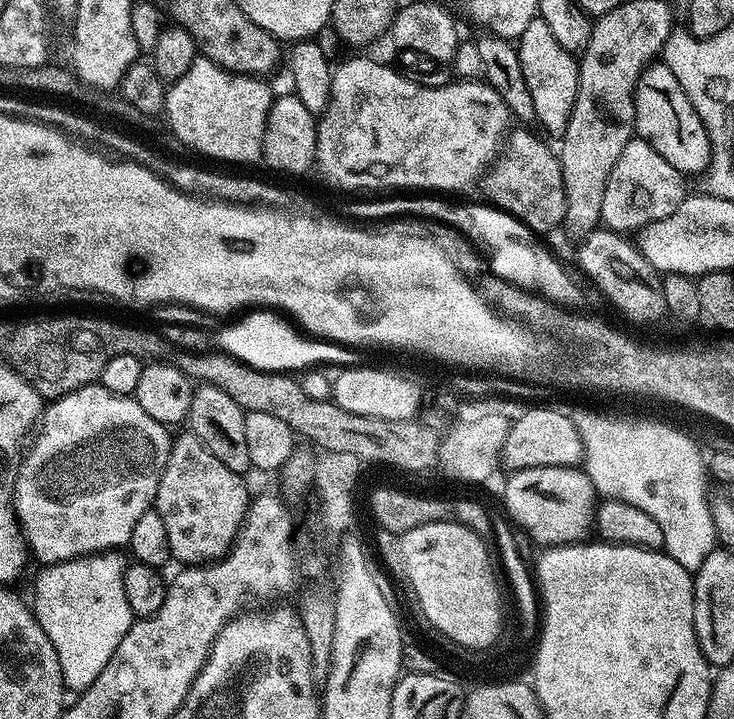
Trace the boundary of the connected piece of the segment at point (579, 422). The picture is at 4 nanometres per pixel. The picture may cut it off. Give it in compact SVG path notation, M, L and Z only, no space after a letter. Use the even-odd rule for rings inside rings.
M600 412L575 413L574 419L584 443L582 468L592 480L593 488L601 497L630 502L630 506L646 510L646 514L650 514L650 518L662 526L663 551L687 572L695 574L705 558L717 547L705 453L700 453L699 446L686 433L660 420L619 420L616 416L603 416Z

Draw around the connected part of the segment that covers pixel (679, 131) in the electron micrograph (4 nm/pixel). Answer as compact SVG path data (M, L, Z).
M654 62L640 76L636 87L636 130L635 135L645 140L674 170L681 174L688 172L709 171L712 162L712 143L706 134L706 126L702 126L702 118L694 110L690 98L686 98L686 90L678 86L678 78L670 74L663 62Z

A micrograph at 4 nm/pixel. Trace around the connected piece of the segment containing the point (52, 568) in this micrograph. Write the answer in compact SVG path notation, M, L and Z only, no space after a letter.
M99 553L94 556L83 557L79 560L69 560L66 563L47 565L36 578L34 584L34 602L32 609L36 621L46 631L58 655L59 666L62 667L64 685L69 691L79 694L92 685L98 678L106 664L113 657L118 643L126 636L134 617L130 604L126 600L124 586L124 570L126 560L121 553Z

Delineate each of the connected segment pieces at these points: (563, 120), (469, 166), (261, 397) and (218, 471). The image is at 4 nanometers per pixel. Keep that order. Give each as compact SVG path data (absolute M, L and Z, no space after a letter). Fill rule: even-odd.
M539 18L532 20L530 26L522 30L518 38L518 51L522 62L522 78L526 78L530 98L534 101L535 123L541 124L550 135L563 137L578 98L580 65L577 57L558 46L550 26L546 26L546 22Z
M368 56L337 63L328 110L319 117L316 129L316 164L321 174L336 188L412 188L408 190L460 194L456 192L470 187L480 172L493 167L514 115L487 82L461 79L456 83L460 84L431 88Z
M244 365L244 380L240 380L240 400L238 406L245 412L274 414L282 418L286 426L297 437L313 440L319 449L341 451L342 454L354 454L361 460L372 464L389 464L392 468L401 468L404 472L424 472L432 463L440 459L442 441L440 428L436 424L423 424L420 418L411 420L383 420L377 416L354 414L342 410L331 399L315 400L302 390L295 375L283 372L263 372Z
M180 430L184 432L175 433L172 448L168 454L168 464L164 468L163 474L158 482L158 490L154 501L154 510L162 518L162 523L166 526L166 538L170 538L170 550L172 551L171 559L181 560L179 563L184 566L194 564L207 564L213 560L219 560L221 556L228 553L228 549L232 547L232 543L236 540L236 532L240 528L240 523L244 521L244 515L248 512L250 503L250 491L244 485L245 477L241 473L230 470L230 466L222 466L222 462L218 462L218 458L214 458L214 454L210 454L210 450L206 450L206 446L202 446L202 442L192 433L191 430Z

